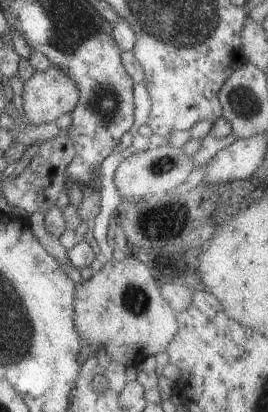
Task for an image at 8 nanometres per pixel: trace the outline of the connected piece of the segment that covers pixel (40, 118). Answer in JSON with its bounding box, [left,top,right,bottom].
[24,65,79,125]

